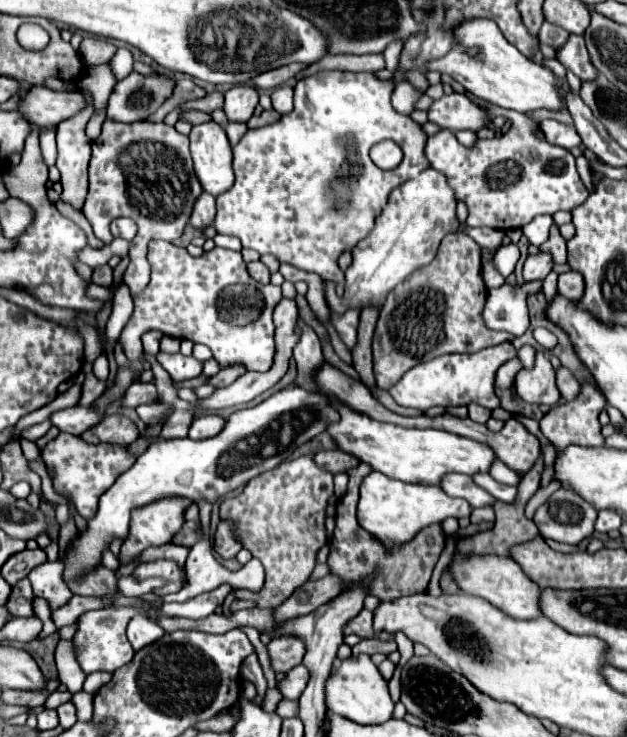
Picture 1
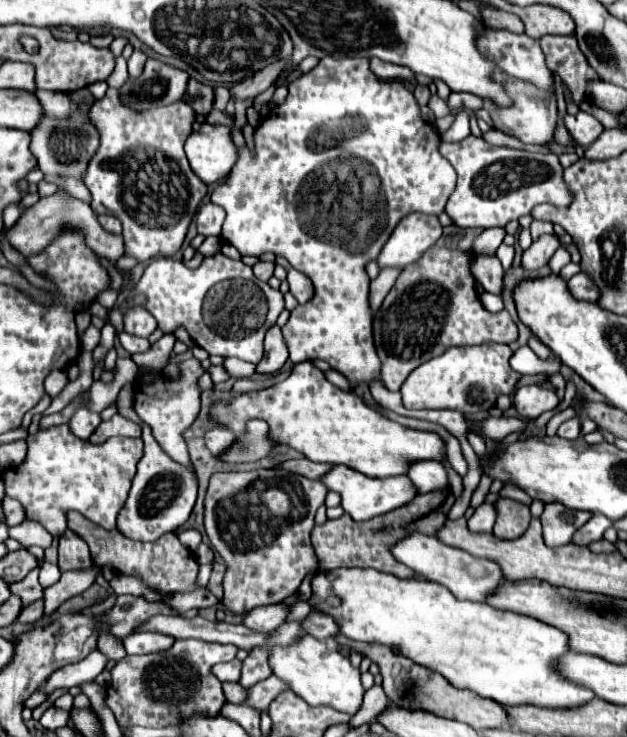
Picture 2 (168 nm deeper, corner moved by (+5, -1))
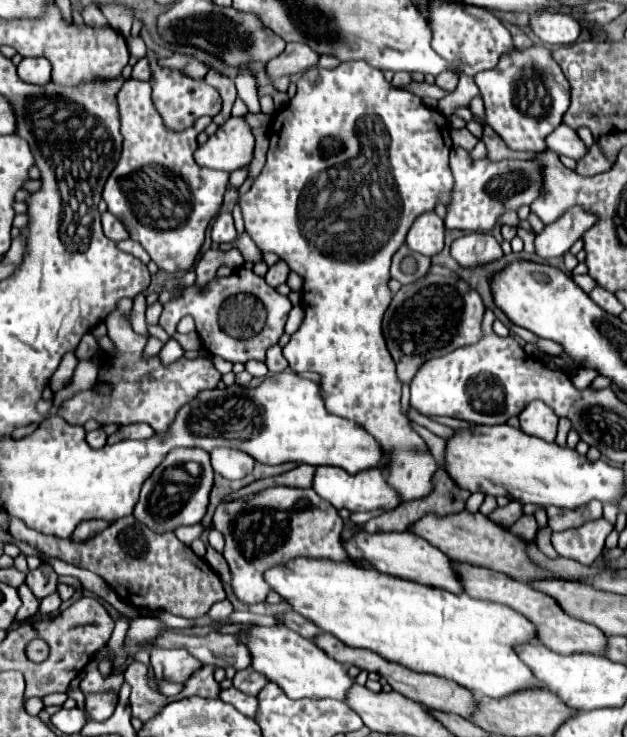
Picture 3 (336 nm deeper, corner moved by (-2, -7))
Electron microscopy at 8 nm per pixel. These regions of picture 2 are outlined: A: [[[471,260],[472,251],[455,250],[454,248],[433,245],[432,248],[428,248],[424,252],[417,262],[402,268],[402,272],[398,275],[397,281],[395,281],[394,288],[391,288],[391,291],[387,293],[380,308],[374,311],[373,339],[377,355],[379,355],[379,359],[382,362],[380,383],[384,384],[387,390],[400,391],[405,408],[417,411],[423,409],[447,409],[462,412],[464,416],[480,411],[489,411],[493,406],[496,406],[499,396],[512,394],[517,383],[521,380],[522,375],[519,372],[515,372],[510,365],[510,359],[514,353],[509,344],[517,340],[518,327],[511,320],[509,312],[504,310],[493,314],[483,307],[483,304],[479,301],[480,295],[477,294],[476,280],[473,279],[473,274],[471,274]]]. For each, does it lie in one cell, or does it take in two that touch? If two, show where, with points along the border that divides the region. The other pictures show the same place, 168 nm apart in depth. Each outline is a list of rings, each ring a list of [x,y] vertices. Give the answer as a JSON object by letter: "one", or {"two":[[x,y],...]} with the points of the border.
{"A":{"two":[[508,345],[495,341],[450,345],[439,355],[421,363],[402,382],[400,390]]}}

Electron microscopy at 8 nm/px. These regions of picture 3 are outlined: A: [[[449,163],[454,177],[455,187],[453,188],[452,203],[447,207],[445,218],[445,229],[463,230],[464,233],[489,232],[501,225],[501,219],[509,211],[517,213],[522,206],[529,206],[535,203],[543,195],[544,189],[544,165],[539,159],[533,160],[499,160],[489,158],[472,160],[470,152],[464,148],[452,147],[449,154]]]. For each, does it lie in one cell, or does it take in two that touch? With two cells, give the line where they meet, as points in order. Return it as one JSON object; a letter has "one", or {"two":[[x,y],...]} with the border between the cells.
{"A":"one"}

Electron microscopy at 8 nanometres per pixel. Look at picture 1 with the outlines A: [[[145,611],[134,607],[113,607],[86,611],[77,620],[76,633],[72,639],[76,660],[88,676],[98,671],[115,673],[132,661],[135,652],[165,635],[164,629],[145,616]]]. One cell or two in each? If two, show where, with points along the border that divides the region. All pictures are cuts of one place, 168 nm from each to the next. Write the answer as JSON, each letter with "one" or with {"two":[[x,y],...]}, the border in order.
{"A":{"two":[[143,615],[141,613],[135,615],[126,625],[127,638],[135,651]]}}

